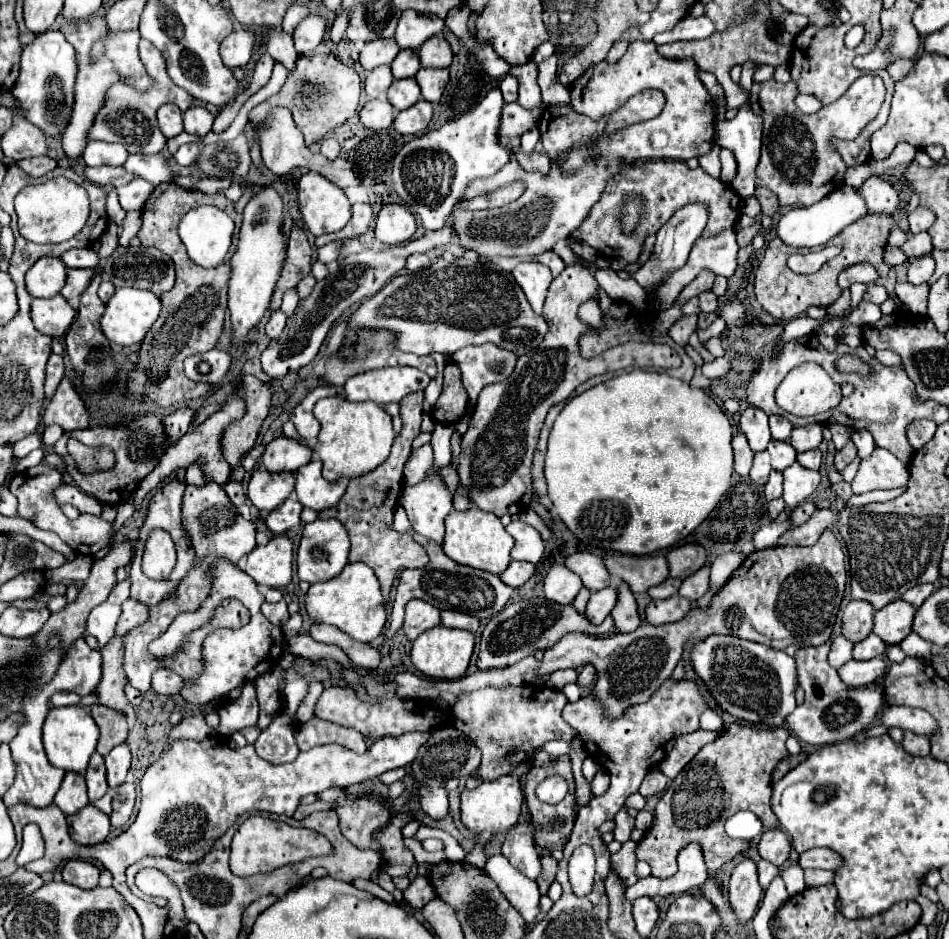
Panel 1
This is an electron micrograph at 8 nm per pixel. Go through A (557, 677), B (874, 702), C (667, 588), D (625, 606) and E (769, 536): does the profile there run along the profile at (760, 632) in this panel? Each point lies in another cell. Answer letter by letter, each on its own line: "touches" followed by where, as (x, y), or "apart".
A: touches (563, 669)
B: touches (815, 645)
C: apart
D: touches (631, 631)
E: touches (766, 548)

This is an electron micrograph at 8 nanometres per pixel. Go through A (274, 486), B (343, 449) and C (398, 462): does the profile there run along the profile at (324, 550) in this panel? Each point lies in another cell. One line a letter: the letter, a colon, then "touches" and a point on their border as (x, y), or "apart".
A: apart
B: apart
C: touches (345, 530)

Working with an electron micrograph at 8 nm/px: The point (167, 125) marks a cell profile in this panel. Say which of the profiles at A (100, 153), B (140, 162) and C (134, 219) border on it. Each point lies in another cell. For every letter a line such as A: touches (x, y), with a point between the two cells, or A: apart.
A: apart
B: apart
C: apart

